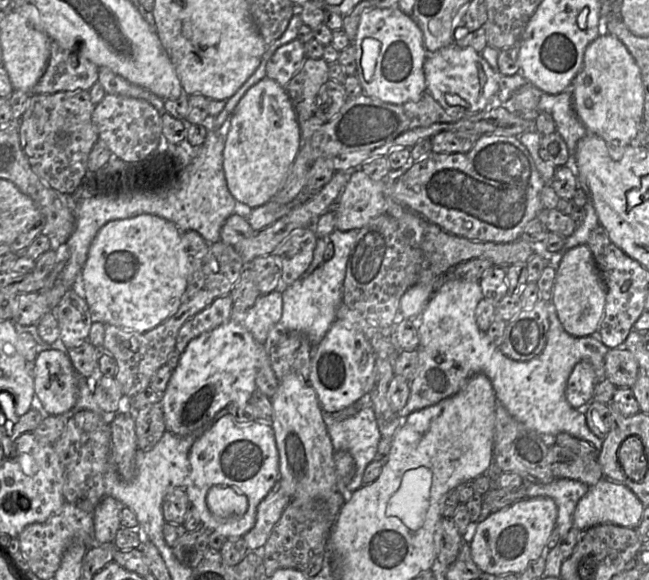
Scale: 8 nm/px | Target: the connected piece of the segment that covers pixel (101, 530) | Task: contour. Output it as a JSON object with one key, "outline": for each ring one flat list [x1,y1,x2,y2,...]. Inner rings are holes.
{"outline":[[105,496,94,510,94,542,113,543,121,528,120,512,124,506,110,496]]}

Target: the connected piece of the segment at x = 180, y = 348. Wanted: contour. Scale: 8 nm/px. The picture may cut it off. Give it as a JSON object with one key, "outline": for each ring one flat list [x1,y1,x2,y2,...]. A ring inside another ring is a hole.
{"outline":[[225,295,215,299,210,306,188,319,179,330,176,351,182,354,192,339,228,322,232,307,231,296]]}

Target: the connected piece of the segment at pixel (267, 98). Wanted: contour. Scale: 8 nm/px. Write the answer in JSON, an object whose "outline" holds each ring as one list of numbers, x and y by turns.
{"outline":[[264,77,240,99,225,138,223,170,234,199,251,209,269,202,285,181,301,145,300,125,285,88]]}

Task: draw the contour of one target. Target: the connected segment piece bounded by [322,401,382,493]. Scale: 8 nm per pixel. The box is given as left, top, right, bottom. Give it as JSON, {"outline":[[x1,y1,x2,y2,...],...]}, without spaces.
{"outline":[[372,401,366,408,343,420,337,420,332,414,322,410,334,452,345,450,354,458,355,475,346,485,346,492,352,493,363,485,363,473,367,465,375,459,382,436]]}

